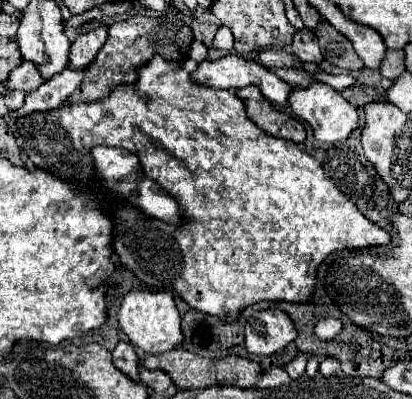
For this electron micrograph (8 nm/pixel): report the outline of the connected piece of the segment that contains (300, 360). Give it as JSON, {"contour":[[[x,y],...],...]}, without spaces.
{"contour":[[[299,352],[297,354],[297,358],[291,362],[291,364],[287,364],[287,374],[293,378],[293,380],[297,380],[297,378],[301,378],[303,376],[303,372],[305,372],[305,364],[307,364],[307,354],[305,352]]]}

